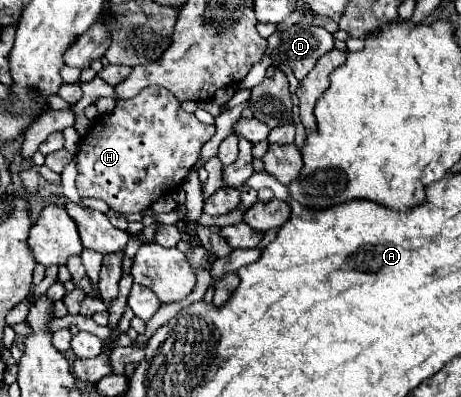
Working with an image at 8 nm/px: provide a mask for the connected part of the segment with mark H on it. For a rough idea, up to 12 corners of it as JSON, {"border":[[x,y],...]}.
{"border":[[161,86],[97,118],[79,196],[143,212],[215,126]]}

